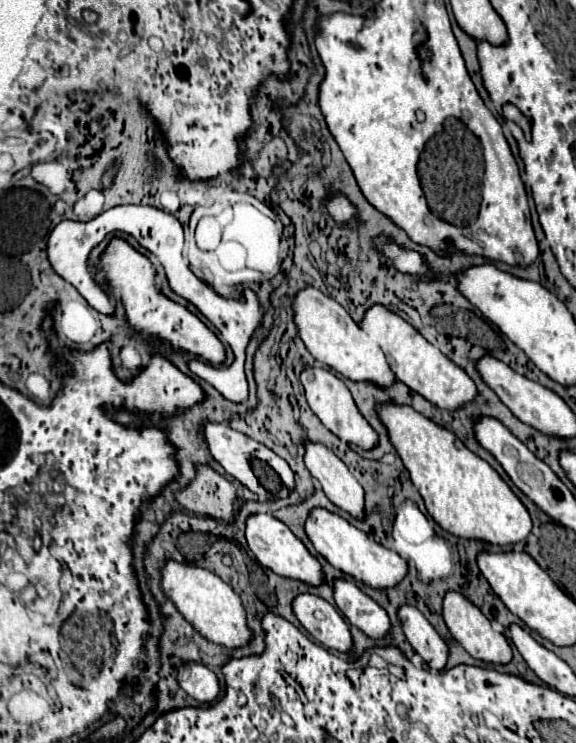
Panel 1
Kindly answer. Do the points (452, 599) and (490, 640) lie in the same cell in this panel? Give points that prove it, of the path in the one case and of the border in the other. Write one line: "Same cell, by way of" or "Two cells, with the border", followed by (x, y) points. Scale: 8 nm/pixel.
Same cell, by way of (471, 613)

